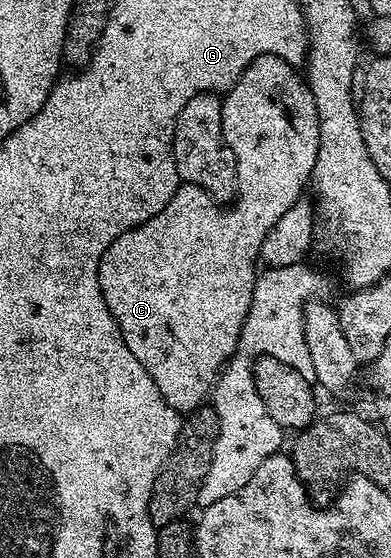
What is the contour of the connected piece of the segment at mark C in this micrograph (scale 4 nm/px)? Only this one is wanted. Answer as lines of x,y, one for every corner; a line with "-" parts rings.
259,55
223,96
222,125
225,132
248,135
252,142
238,147
239,158
268,159
268,171
248,171
239,176
231,209
214,202
193,183
184,183
176,188
174,197
170,197
154,217
135,224
112,240
100,259
98,285
126,341
126,349
138,357
142,369
146,369
154,385
158,385
158,393
162,393
164,400
178,412
191,413
209,398
220,372
236,351
246,313
250,313
263,238
309,186
314,161
318,157
320,122
305,76
296,71
299,70
282,57

